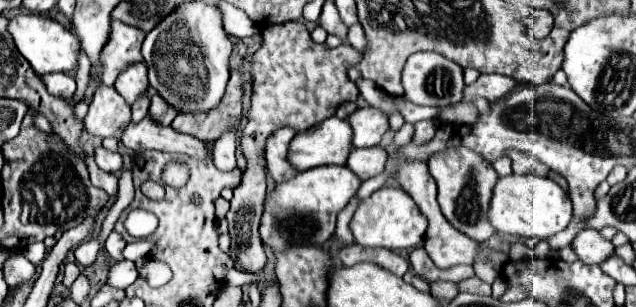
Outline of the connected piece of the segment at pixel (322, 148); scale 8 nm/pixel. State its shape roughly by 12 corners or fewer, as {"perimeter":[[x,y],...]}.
{"perimeter":[[330,117],[298,133],[288,159],[298,171],[346,165],[348,121]]}

